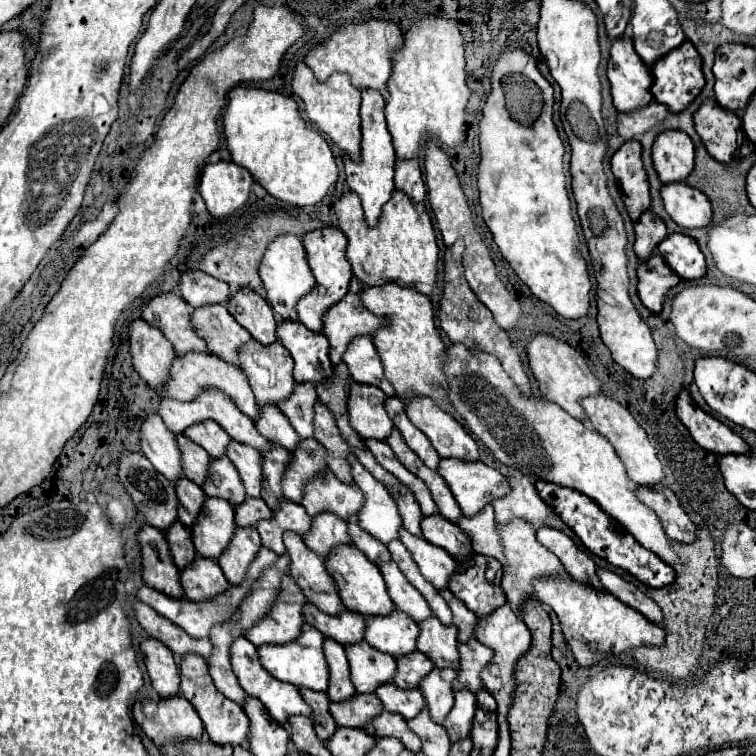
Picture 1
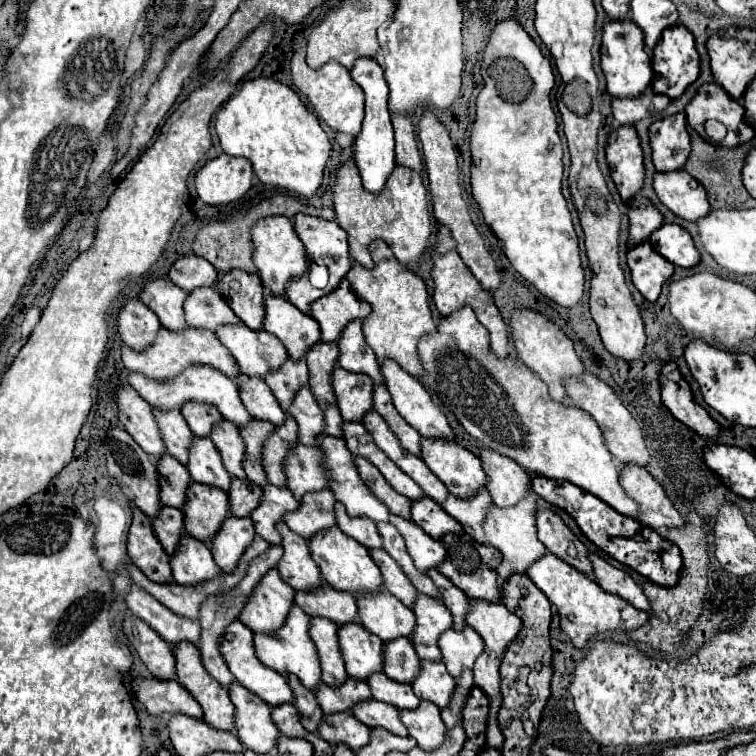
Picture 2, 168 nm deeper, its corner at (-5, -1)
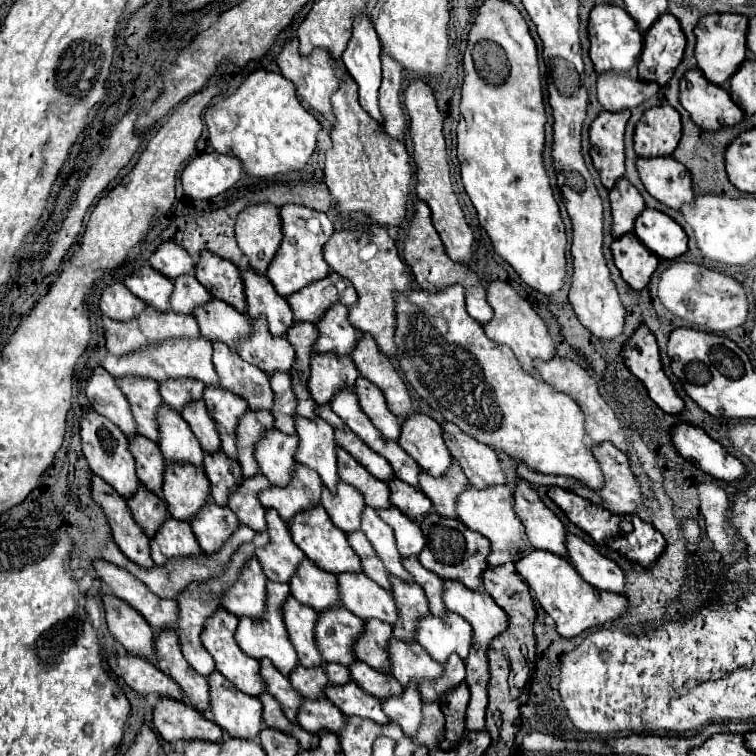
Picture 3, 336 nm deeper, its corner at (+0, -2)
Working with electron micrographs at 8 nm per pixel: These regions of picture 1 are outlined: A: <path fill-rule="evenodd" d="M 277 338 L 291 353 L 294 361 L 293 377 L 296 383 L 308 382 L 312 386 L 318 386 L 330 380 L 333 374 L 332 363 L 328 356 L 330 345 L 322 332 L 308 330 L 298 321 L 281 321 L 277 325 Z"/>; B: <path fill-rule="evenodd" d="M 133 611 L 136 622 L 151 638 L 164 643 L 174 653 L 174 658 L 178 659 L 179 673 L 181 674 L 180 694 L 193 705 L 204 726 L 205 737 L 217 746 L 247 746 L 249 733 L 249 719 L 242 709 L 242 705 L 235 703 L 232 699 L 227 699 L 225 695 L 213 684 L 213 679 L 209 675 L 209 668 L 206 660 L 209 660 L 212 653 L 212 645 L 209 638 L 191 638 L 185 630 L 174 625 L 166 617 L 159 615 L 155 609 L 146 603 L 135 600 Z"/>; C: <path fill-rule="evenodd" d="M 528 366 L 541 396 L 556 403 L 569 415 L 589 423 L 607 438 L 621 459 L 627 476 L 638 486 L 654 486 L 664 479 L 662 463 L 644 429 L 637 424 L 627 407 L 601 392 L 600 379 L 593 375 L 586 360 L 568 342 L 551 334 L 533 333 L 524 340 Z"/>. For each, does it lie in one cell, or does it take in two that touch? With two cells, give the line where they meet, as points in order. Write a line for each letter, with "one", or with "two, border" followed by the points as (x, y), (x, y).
A: one
B: two, border (206, 659), (200, 654), (186, 653), (178, 660)
C: two, border (601, 393), (590, 394), (578, 401), (587, 421)

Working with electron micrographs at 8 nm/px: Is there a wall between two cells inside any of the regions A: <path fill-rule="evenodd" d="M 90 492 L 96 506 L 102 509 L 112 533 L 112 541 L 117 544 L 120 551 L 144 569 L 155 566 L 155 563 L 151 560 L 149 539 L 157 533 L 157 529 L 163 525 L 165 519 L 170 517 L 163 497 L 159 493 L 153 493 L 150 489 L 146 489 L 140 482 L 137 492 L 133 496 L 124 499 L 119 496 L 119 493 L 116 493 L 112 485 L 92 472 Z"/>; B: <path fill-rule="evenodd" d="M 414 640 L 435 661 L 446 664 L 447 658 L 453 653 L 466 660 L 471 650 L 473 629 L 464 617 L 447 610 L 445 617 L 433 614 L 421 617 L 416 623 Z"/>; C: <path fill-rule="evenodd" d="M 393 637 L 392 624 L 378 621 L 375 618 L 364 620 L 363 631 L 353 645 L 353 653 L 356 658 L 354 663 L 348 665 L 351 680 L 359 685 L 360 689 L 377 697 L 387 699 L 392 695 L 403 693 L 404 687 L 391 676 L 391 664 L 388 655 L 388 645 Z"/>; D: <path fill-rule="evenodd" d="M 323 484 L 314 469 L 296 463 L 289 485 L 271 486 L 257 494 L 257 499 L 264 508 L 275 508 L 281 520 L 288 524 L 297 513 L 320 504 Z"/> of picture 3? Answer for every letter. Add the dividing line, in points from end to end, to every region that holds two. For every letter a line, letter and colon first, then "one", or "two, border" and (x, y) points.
A: two, border (125, 499), (132, 518), (150, 537)
B: one
C: two, border (356, 660), (361, 660), (379, 670), (389, 672)
D: one

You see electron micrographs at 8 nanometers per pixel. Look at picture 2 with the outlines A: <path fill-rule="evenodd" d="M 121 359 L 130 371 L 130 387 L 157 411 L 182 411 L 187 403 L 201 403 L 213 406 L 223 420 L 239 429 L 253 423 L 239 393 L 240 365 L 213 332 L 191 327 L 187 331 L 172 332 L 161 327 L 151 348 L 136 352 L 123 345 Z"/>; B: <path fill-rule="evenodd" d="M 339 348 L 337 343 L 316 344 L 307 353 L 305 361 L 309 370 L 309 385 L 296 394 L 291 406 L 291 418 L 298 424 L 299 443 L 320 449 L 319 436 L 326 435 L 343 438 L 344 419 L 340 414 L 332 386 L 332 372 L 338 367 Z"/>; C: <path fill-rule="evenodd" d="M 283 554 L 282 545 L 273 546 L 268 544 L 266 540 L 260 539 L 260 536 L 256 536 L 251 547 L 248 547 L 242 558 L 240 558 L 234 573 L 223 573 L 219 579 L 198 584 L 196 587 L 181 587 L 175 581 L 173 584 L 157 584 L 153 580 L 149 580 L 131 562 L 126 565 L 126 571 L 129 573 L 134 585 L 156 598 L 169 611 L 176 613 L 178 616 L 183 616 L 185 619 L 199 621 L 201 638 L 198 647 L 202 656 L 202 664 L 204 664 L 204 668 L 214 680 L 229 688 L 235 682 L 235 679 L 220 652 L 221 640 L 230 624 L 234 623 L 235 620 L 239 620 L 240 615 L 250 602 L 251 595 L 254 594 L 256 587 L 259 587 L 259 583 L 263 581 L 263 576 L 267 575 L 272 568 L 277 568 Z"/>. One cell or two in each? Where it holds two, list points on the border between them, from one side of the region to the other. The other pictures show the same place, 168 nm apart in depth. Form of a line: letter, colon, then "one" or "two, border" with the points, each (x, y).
A: two, border (130, 371), (158, 382), (168, 382), (190, 366), (210, 366), (239, 386)
B: two, border (308, 386), (323, 412), (325, 432)
C: two, border (271, 545), (250, 563), (246, 574), (232, 589), (209, 598), (200, 607), (199, 621)

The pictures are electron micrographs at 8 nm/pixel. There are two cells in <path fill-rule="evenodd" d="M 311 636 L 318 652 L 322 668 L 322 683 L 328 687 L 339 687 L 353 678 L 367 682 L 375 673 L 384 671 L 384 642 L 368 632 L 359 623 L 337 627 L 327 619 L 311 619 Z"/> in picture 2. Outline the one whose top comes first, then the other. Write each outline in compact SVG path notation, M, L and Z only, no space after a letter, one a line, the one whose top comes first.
M311 619L311 636L322 668L322 683L328 687L342 686L349 677L340 650L338 627L327 619Z
M359 623L338 627L340 650L345 661L346 673L349 678L367 682L375 673L384 671L384 642L378 636L368 632Z

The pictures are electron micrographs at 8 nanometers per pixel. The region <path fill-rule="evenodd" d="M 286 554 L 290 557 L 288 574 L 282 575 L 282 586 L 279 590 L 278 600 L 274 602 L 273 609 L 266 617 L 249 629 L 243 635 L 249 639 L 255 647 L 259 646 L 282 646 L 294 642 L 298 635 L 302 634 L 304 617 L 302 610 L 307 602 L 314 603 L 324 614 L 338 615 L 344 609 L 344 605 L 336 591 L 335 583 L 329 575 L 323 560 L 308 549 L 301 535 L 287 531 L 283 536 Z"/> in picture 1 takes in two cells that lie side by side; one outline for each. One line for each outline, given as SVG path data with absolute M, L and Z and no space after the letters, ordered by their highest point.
M285 532L283 543L290 557L288 574L298 582L308 602L314 603L324 614L340 614L344 605L323 563L324 558L308 549L302 536L294 532Z
M289 574L282 575L282 586L273 609L260 622L245 630L243 635L257 648L294 642L302 634L302 610L307 602L298 582Z

